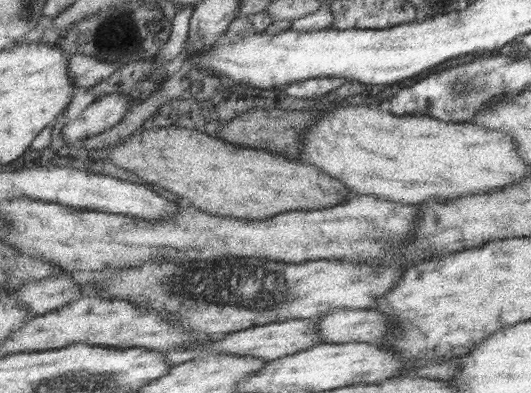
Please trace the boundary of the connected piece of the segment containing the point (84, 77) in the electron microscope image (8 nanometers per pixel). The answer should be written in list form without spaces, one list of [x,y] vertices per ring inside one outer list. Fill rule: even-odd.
[[[72,55],[69,60],[70,74],[77,86],[95,87],[110,78],[116,70],[118,64],[106,62],[100,58],[90,58],[84,55]]]

